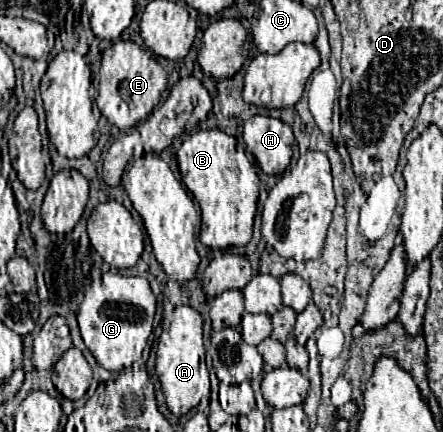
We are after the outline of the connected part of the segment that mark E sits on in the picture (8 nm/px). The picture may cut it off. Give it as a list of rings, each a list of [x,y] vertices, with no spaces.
[[[116,42],[102,54],[102,66],[100,66],[100,88],[96,104],[102,112],[102,116],[118,126],[120,130],[128,130],[142,122],[154,106],[160,102],[162,92],[168,84],[164,68],[154,60],[154,56],[146,50],[142,50],[134,42]]]

